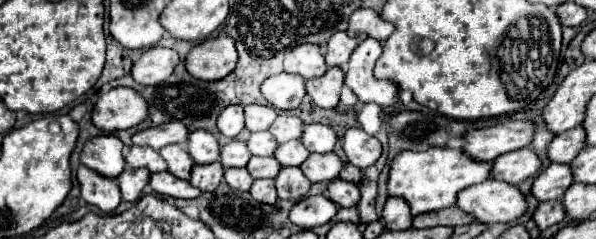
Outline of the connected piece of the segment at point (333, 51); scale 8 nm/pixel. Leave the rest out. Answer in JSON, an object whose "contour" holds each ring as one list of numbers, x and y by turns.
{"contour":[[346,32,334,34,328,40,326,46,326,64,328,66,344,66,350,60,350,54,354,52,354,48,364,40,364,36,354,36,350,38]]}

